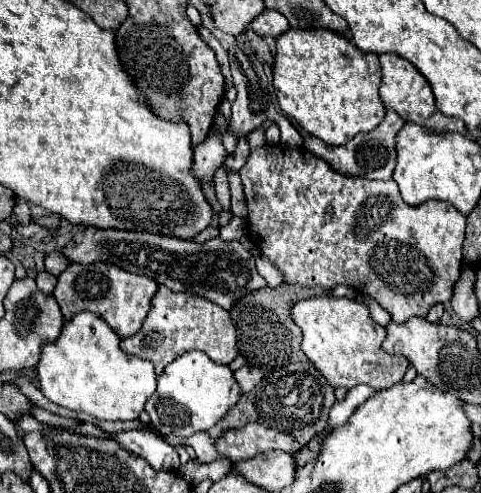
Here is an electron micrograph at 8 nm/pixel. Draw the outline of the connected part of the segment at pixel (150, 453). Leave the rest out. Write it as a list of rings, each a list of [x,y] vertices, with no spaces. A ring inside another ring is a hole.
[[[142,429],[120,431],[120,433],[112,433],[110,439],[126,447],[128,451],[144,457],[154,471],[176,471],[180,467],[176,449],[168,445],[164,439],[152,435],[150,431],[142,431]]]

